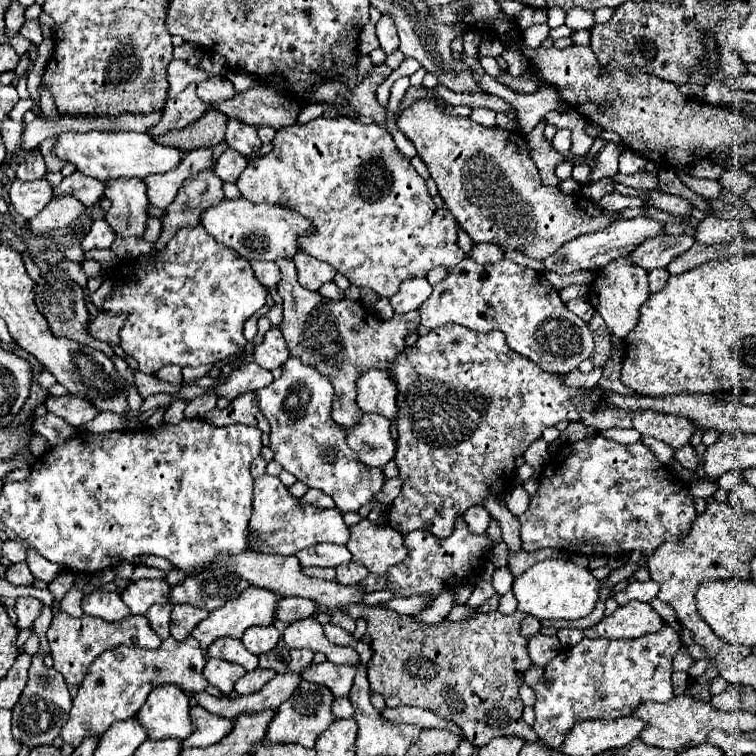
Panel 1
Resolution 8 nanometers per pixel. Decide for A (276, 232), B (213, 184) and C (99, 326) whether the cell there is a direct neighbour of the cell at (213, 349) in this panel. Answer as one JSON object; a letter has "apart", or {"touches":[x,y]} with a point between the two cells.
{"A":{"touches":[223,243]},"B":{"touches":[175,235]},"C":{"touches":[123,325]}}

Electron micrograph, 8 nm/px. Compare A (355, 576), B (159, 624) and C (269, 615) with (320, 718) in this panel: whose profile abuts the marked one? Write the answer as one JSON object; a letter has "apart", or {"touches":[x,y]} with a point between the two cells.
{"A":"apart","B":"apart","C":"apart"}

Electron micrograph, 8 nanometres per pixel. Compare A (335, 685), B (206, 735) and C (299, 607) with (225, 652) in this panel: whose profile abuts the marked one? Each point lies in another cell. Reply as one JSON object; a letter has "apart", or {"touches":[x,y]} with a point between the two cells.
{"A":"apart","B":"apart","C":"apart"}

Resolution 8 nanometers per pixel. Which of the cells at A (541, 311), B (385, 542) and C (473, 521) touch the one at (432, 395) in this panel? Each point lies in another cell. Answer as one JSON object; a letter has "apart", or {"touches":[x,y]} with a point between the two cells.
{"A":{"touches":[506,341]},"B":{"touches":[395,529]},"C":{"touches":[472,506]}}

